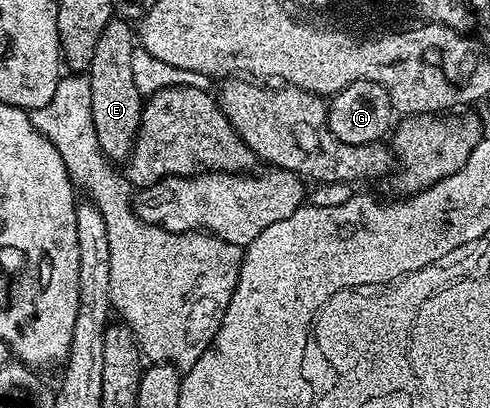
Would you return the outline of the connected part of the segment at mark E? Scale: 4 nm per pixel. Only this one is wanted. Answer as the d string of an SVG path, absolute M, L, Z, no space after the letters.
M112 17L105 29L101 29L101 37L97 37L97 45L93 49L89 72L93 97L93 129L97 129L97 141L103 154L112 161L126 160L131 154L143 116L145 99L133 79L133 55L136 48L136 28L123 18Z

